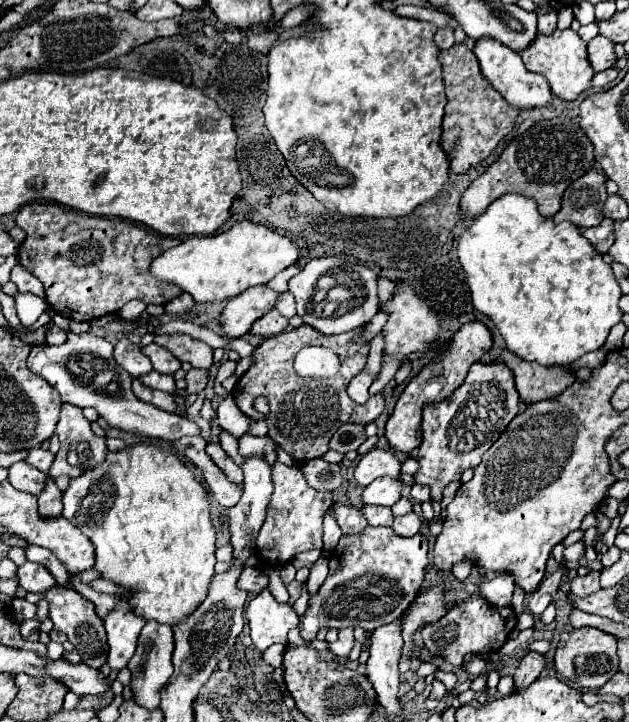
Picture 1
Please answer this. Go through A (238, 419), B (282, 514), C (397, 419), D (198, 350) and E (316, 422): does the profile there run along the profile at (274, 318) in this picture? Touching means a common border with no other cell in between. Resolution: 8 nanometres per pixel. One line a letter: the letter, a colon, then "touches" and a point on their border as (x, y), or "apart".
A: apart
B: apart
C: apart
D: apart
E: touches (278, 333)

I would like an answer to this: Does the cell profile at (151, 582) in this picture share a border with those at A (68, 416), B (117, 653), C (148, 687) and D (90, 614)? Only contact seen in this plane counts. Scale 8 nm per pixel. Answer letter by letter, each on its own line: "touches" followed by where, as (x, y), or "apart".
A: touches (92, 467)
B: touches (134, 611)
C: touches (160, 622)
D: apart

